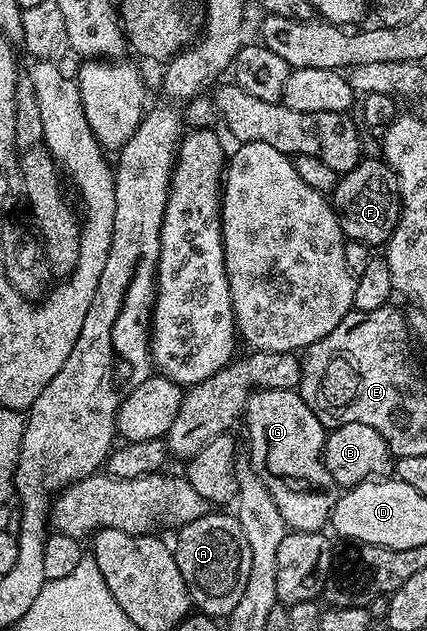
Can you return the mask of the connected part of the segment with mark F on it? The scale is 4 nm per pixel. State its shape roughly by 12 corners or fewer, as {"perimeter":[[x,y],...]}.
{"perimeter":[[363,158],[332,203],[342,235],[385,245],[398,221],[398,179]]}

